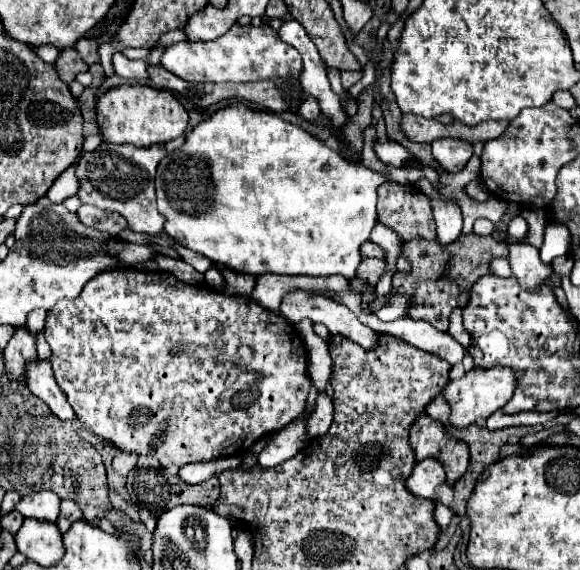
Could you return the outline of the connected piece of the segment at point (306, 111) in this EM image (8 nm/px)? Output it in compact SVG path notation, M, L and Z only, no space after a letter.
M309 98L301 104L299 108L299 114L305 118L305 120L313 120L317 114L319 114L319 106L317 106L317 98Z

